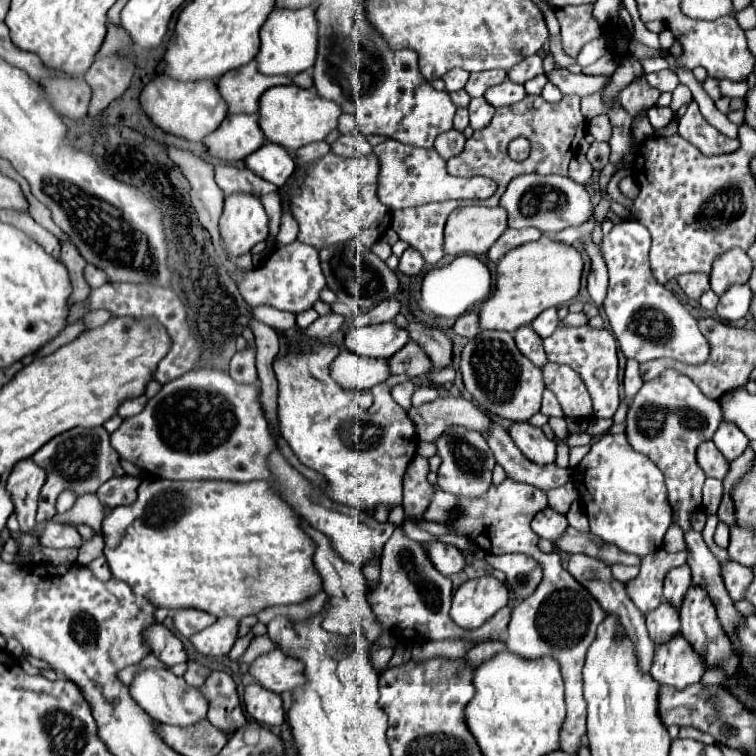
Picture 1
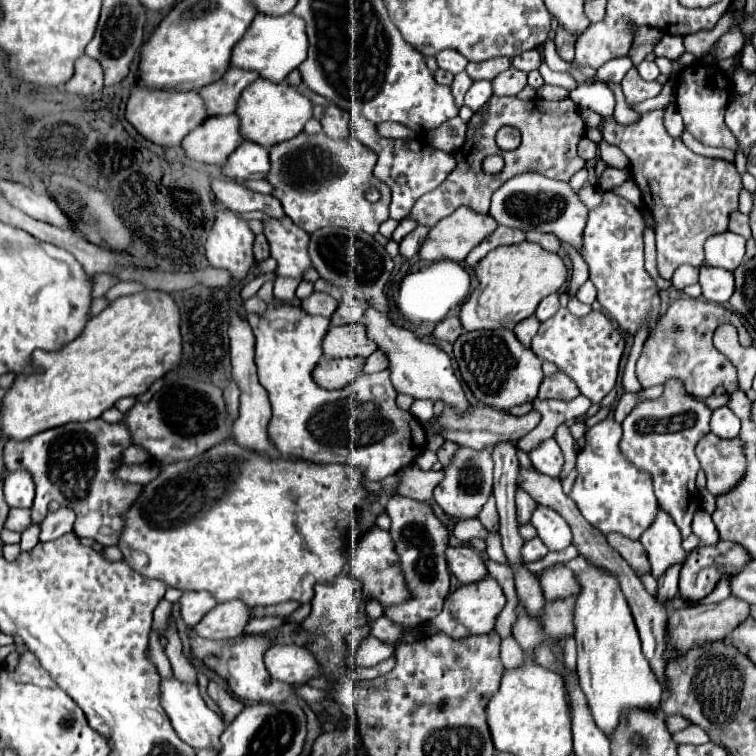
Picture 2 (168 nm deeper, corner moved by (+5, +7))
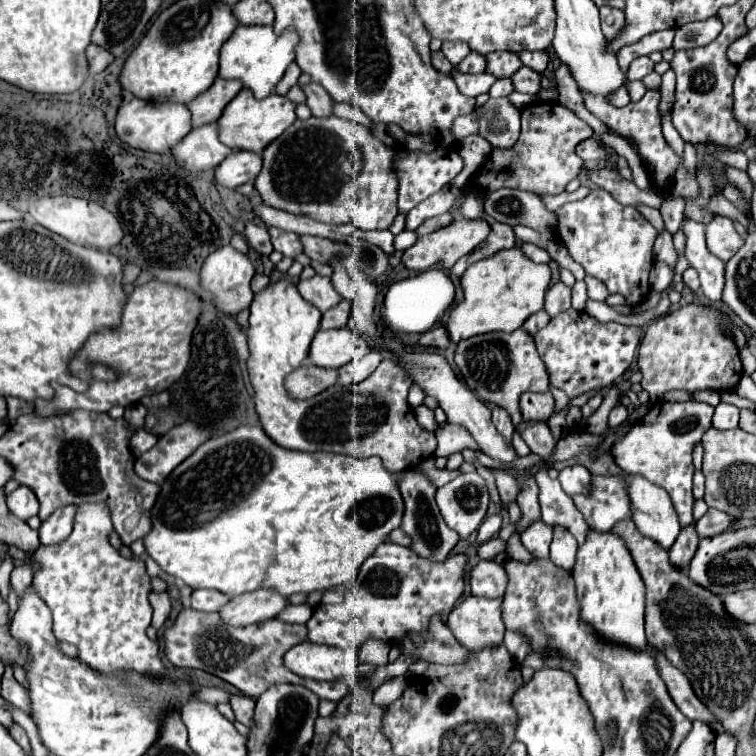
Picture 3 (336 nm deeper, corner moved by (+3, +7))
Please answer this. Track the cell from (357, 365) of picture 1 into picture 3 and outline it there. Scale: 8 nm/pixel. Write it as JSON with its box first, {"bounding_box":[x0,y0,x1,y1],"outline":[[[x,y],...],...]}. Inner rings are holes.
{"bounding_box":[286,365,338,399],"outline":[[[304,365],[300,371],[294,371],[286,379],[288,393],[296,399],[308,399],[320,391],[326,391],[328,387],[334,387],[338,383],[338,371],[336,369],[324,369],[314,365]]]}

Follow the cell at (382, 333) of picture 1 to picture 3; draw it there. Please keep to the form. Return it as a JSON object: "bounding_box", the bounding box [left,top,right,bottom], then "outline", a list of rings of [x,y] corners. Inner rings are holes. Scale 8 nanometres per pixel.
{"bounding_box":[308,327,370,369],"outline":[[[340,327],[332,331],[318,331],[314,335],[308,361],[316,367],[340,369],[350,361],[366,357],[368,353],[370,347],[362,337],[358,337],[350,327]]]}

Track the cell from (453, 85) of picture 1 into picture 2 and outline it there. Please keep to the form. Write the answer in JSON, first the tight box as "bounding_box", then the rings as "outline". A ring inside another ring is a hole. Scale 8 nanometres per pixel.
{"bounding_box":[436,49,468,73],"outline":[[[450,49],[440,51],[436,55],[436,59],[438,59],[438,67],[442,67],[442,69],[446,69],[450,73],[460,73],[468,65],[468,61],[466,61],[464,55],[458,55],[458,51],[450,51]]]}

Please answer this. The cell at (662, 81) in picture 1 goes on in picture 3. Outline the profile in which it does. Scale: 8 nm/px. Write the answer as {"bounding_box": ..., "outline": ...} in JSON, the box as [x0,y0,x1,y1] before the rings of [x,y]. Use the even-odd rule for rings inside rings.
{"bounding_box":[626,57,654,79],"outline":[[[640,57],[640,59],[634,59],[634,61],[632,61],[626,77],[628,77],[628,79],[642,79],[642,77],[646,77],[646,75],[652,73],[652,71],[654,71],[652,59],[650,59],[650,57]]]}

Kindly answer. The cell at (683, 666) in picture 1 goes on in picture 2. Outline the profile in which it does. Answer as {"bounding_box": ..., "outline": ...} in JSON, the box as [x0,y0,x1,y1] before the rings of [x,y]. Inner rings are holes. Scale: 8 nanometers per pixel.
{"bounding_box":[666,595,750,659],"outline":[[[730,595],[728,599],[724,599],[720,603],[672,611],[670,619],[668,619],[668,651],[666,651],[666,657],[670,659],[674,651],[686,653],[694,645],[700,645],[704,641],[718,641],[718,639],[726,637],[748,615],[750,615],[750,603],[742,603],[742,599],[736,599],[736,595]]]}

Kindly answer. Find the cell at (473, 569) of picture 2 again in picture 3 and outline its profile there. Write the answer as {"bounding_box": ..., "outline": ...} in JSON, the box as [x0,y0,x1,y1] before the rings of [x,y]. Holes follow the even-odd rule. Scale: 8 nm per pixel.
{"bounding_box":[468,561,506,597],"outline":[[[478,561],[478,565],[470,569],[468,583],[472,595],[500,597],[504,595],[504,587],[506,587],[506,571],[502,565],[494,561]]]}

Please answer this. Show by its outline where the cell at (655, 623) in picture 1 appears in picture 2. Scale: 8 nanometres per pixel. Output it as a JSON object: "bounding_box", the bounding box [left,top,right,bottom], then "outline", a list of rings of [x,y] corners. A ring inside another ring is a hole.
{"bounding_box":[658,565,682,603],"outline":[[[682,565],[668,567],[666,573],[658,579],[658,601],[664,603],[666,599],[672,599],[678,593],[678,573]]]}

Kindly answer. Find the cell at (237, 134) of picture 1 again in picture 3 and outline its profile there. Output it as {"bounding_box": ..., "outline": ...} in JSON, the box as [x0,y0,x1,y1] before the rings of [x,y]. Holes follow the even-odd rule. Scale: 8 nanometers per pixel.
{"bounding_box":[172,123,230,171],"outline":[[[208,123],[204,127],[194,127],[174,149],[172,155],[174,159],[186,167],[188,171],[206,171],[206,169],[214,169],[218,167],[218,163],[222,163],[228,155],[230,155],[230,147],[226,147],[220,137],[218,137],[218,123]]]}

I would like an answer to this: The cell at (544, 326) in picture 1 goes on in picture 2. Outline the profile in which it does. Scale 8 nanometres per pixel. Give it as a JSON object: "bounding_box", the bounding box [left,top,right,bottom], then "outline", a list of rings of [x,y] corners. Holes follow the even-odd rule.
{"bounding_box":[536,293,560,321],"outline":[[[554,293],[554,295],[546,297],[546,299],[542,299],[542,303],[540,303],[538,309],[536,309],[536,317],[538,317],[540,321],[546,321],[546,319],[550,319],[558,309],[560,309],[560,295]]]}

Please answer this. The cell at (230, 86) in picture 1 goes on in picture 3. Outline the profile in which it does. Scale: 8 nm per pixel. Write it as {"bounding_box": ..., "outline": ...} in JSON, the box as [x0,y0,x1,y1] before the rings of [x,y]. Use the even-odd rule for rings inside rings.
{"bounding_box":[188,79,242,127],"outline":[[[216,79],[212,87],[204,93],[200,93],[196,99],[188,103],[188,109],[192,113],[192,127],[200,127],[204,123],[218,121],[224,107],[238,95],[242,89],[242,81],[236,79]]]}

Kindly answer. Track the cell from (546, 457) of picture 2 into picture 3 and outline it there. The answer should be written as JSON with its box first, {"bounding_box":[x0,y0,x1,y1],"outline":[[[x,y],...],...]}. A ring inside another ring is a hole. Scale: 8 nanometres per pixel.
{"bounding_box":[558,465,590,495],"outline":[[[584,465],[566,467],[566,469],[560,469],[558,481],[560,481],[562,489],[564,489],[568,495],[586,493],[588,483],[590,483],[590,471],[588,471]]]}

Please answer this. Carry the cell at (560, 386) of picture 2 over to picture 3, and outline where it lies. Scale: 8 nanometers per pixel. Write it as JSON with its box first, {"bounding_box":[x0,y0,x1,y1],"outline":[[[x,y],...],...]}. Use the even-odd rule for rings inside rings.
{"bounding_box":[520,391,554,421],"outline":[[[550,391],[546,393],[524,393],[520,397],[520,413],[524,421],[548,421],[554,413],[554,397]]]}

